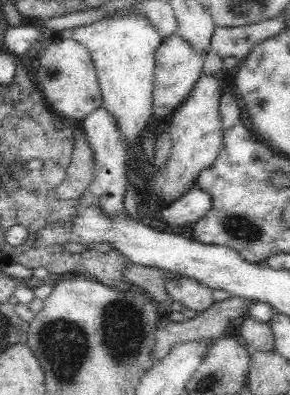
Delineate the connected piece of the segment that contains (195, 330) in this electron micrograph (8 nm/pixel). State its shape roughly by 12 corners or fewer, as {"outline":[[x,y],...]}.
{"outline":[[246,300],[213,301],[193,318],[162,321],[156,362],[176,343],[219,339],[247,314]]}

